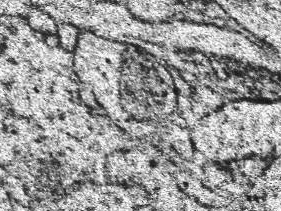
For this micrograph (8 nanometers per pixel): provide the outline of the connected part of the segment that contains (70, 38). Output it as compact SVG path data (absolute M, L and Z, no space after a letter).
M65 24L65 26L59 28L59 38L61 38L61 46L65 50L73 50L75 44L77 44L77 40L79 40L79 32L77 32L75 26Z

